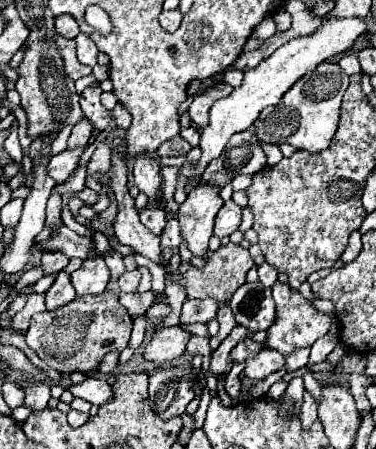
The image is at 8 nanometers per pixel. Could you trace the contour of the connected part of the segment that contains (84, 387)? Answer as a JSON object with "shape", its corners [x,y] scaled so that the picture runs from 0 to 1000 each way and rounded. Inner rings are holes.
{"shape":[[[234,842],[218,855],[191,855],[181,869],[197,882],[223,886],[223,891],[261,900],[261,904],[282,900],[282,891],[293,891],[293,882],[303,882],[298,860],[282,846],[266,846],[266,842]]]}

